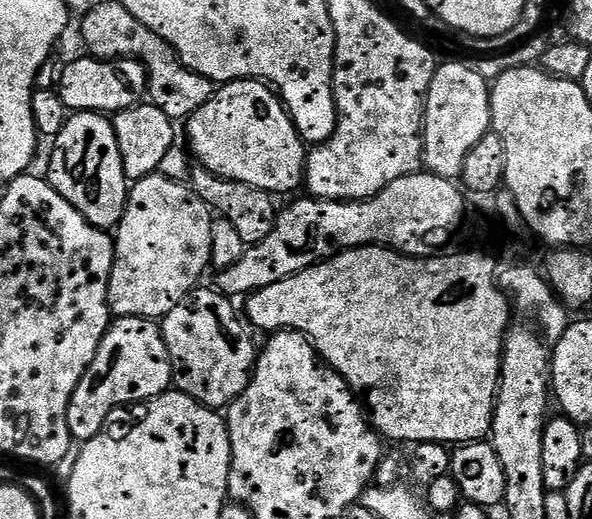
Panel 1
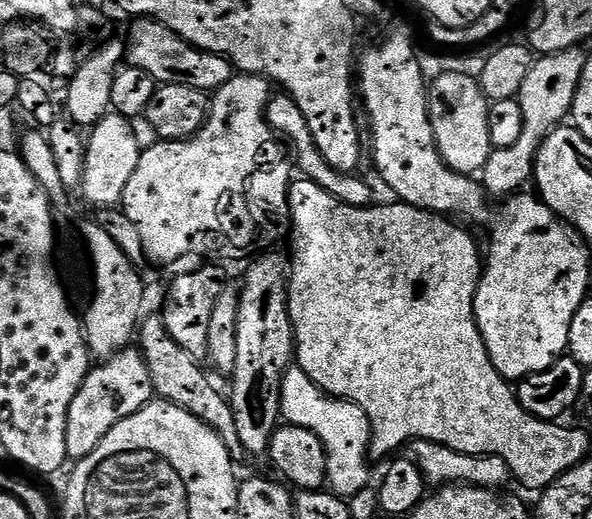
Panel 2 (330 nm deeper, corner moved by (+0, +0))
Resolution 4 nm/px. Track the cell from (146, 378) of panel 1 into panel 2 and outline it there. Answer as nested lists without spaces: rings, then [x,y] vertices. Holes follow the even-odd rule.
[[[129,346],[117,356],[97,363],[82,382],[78,394],[74,394],[74,402],[70,402],[70,414],[66,418],[68,459],[79,462],[94,454],[94,450],[98,450],[98,442],[102,442],[118,422],[130,418],[130,414],[138,414],[138,410],[152,403],[153,399],[150,370],[139,347]]]

